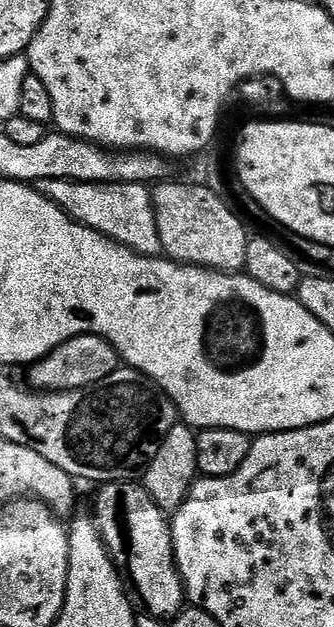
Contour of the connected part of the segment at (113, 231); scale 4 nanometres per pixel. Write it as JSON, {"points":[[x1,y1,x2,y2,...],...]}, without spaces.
{"points":[[49,178,40,180,38,192,47,196,78,224,92,228,116,240,121,246,142,256,157,256,163,252,161,234,157,230,153,192,145,184,82,184,76,180]]}

